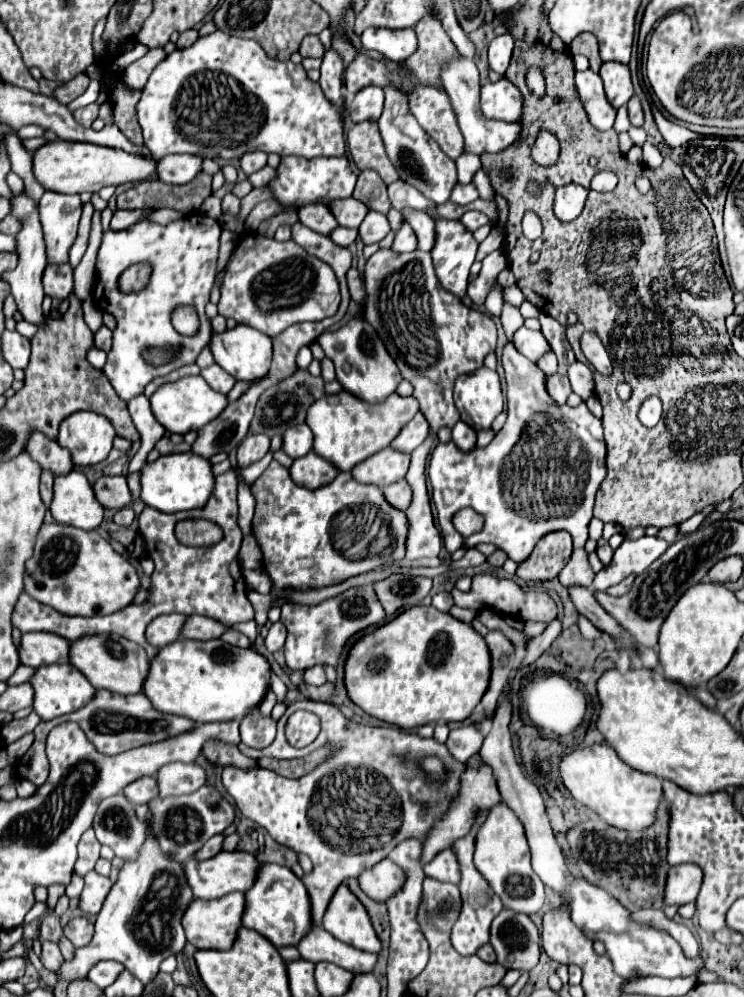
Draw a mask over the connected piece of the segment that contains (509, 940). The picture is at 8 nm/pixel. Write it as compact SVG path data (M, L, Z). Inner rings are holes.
M504 909L492 923L490 943L506 969L534 969L540 957L540 933L528 915Z

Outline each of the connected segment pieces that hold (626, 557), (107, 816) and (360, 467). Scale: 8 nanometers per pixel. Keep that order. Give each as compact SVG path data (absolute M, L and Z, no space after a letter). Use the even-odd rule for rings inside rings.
M644 535L640 539L624 539L624 543L614 551L614 557L608 569L596 573L596 591L606 591L608 587L624 581L628 575L640 575L652 561L664 553L668 547L666 541L658 537Z
M124 793L100 803L92 827L98 841L112 847L122 861L134 861L146 839L146 825L136 817L134 805L124 797Z
M386 447L380 453L360 461L352 469L352 477L358 483L372 483L372 485L384 487L404 479L406 471L408 471L408 455L392 447Z

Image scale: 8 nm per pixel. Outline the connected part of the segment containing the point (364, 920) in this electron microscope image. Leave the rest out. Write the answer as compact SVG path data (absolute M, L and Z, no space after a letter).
M344 883L336 889L334 897L330 899L322 925L328 933L336 935L340 941L356 949L368 953L380 951L380 939L374 933L366 909Z

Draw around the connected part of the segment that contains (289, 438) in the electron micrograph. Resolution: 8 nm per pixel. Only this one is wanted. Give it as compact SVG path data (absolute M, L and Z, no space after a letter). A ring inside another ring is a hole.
M306 423L294 425L282 435L282 451L292 459L304 457L312 449L312 439L314 439L312 431L308 429Z

